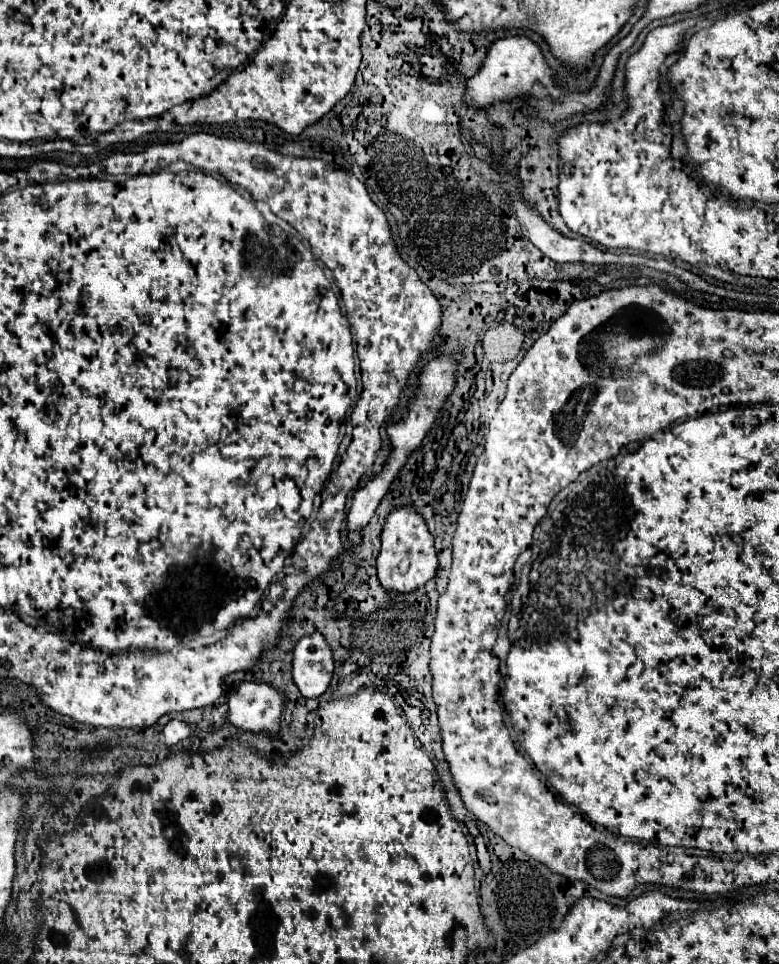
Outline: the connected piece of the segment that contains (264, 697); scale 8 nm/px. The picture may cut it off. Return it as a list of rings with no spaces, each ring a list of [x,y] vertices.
[[[241,683],[239,691],[229,697],[229,723],[253,731],[269,733],[275,737],[279,733],[279,719],[283,713],[283,693],[265,683]]]

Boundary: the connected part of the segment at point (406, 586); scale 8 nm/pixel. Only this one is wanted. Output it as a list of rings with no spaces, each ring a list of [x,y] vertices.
[[[395,507],[381,529],[381,551],[377,555],[377,577],[385,589],[393,591],[413,591],[425,585],[437,571],[437,551],[435,539],[427,529],[425,519],[413,507]]]

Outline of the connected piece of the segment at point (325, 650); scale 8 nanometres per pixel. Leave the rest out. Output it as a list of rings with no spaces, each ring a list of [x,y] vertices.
[[[321,633],[305,635],[297,641],[291,673],[303,697],[315,699],[327,691],[333,675],[333,655]]]

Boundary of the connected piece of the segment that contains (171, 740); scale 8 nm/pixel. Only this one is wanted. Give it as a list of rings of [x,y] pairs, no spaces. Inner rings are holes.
[[[173,719],[173,721],[169,721],[169,723],[165,725],[165,729],[163,729],[163,741],[165,741],[165,745],[173,747],[173,745],[177,745],[177,741],[187,739],[189,733],[191,733],[191,731],[189,731],[189,725],[187,725],[187,723]]]

